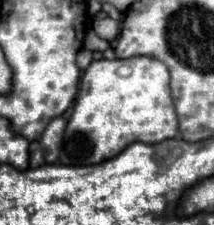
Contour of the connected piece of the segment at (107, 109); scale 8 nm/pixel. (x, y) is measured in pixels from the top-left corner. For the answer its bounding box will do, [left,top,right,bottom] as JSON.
[62,58,178,166]

